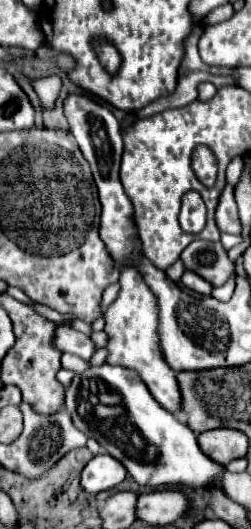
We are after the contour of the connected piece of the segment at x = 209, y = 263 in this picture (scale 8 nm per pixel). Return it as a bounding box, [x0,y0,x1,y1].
[180,239,234,287]

